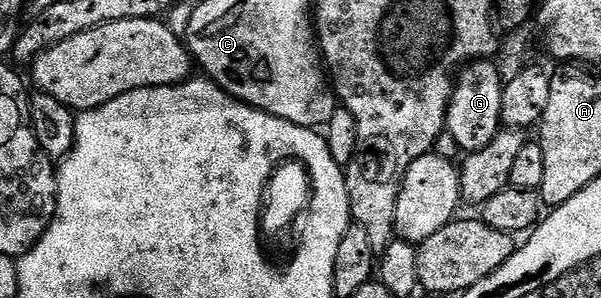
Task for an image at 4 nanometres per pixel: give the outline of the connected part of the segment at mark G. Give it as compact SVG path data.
M492 59L469 61L457 73L452 86L452 97L448 101L444 124L465 154L482 151L482 147L491 143L494 135L498 135L502 128L502 91L505 78L500 77L500 69L496 63Z

